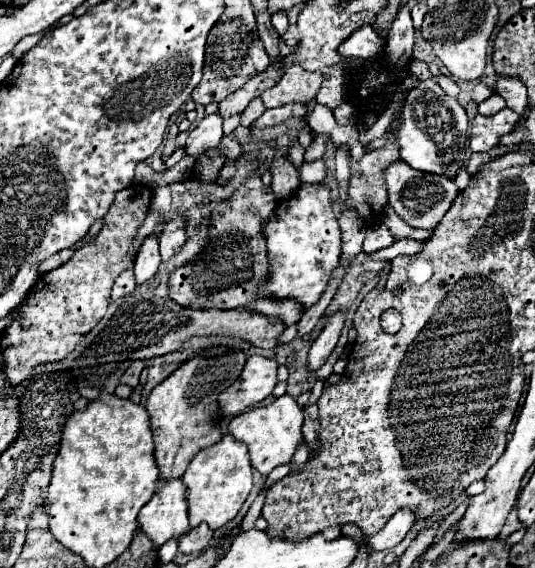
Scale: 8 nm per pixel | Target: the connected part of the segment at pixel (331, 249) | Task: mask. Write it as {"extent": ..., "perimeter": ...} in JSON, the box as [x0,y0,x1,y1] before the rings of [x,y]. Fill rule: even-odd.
{"extent":[258,183,342,308],"perimeter":[[[301,183],[300,188],[294,194],[278,200],[276,210],[272,212],[268,224],[264,226],[264,236],[268,240],[270,282],[258,290],[258,296],[296,298],[306,308],[312,306],[318,300],[318,296],[322,294],[322,290],[326,288],[330,270],[338,266],[338,260],[342,254],[342,232],[340,232],[338,220],[332,212],[330,189],[320,183]]]}

